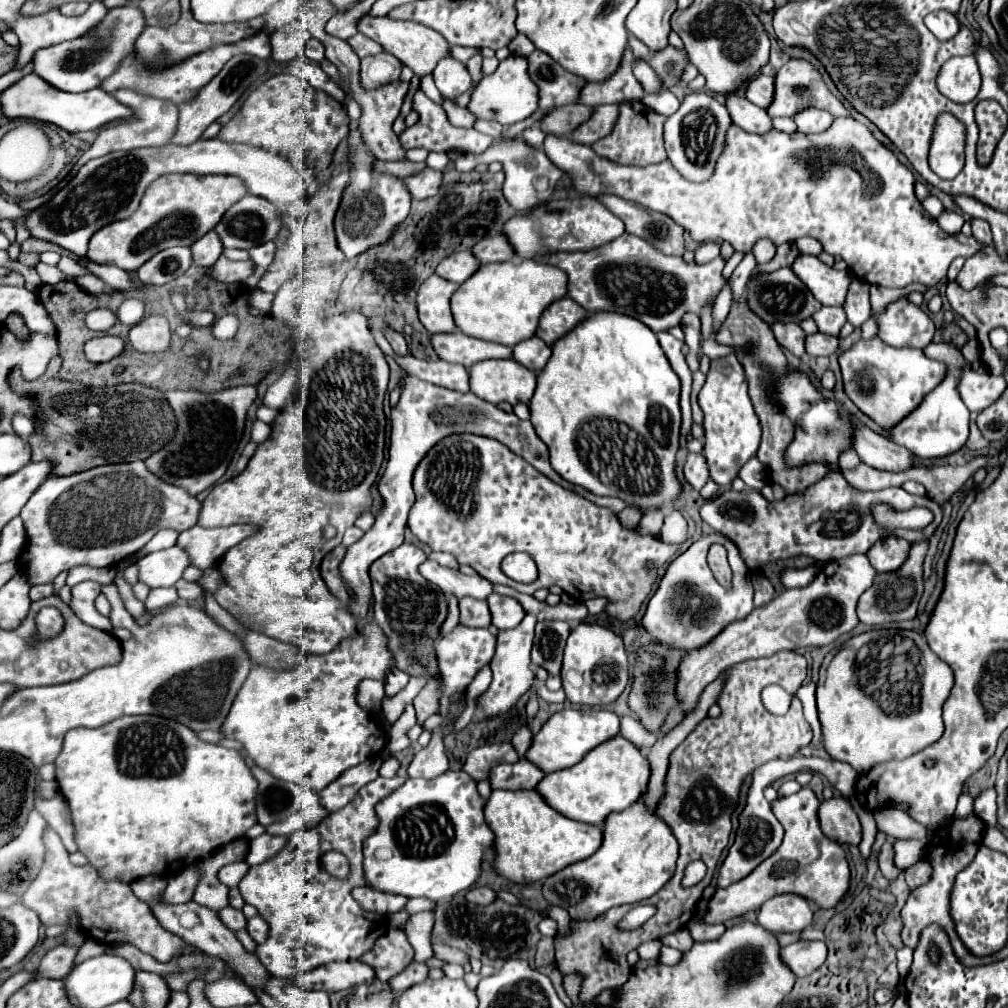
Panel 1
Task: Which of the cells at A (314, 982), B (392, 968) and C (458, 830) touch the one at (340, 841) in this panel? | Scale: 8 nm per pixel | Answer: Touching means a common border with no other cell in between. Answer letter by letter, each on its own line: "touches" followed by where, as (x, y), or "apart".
A: touches (326, 963)
B: touches (375, 942)
C: touches (374, 827)

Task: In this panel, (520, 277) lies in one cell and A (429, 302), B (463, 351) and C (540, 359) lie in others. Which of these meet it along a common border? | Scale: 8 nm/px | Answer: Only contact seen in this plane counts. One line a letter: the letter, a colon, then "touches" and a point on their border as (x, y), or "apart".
A: touches (451, 308)
B: touches (483, 339)
C: touches (523, 340)

